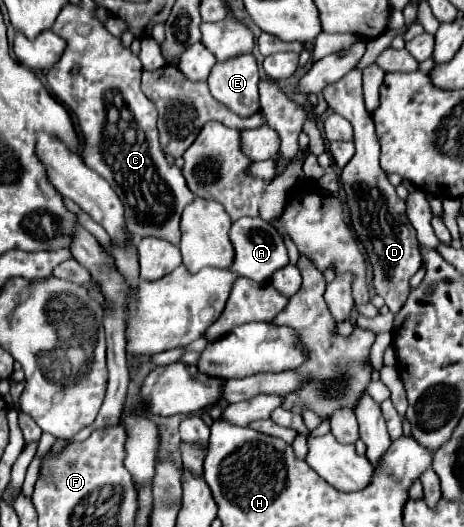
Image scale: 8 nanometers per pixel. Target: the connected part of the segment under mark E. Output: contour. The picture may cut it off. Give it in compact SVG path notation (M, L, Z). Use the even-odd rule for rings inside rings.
M238 54L226 62L216 62L208 76L212 96L238 116L250 116L260 110L258 102L258 66L252 54Z

